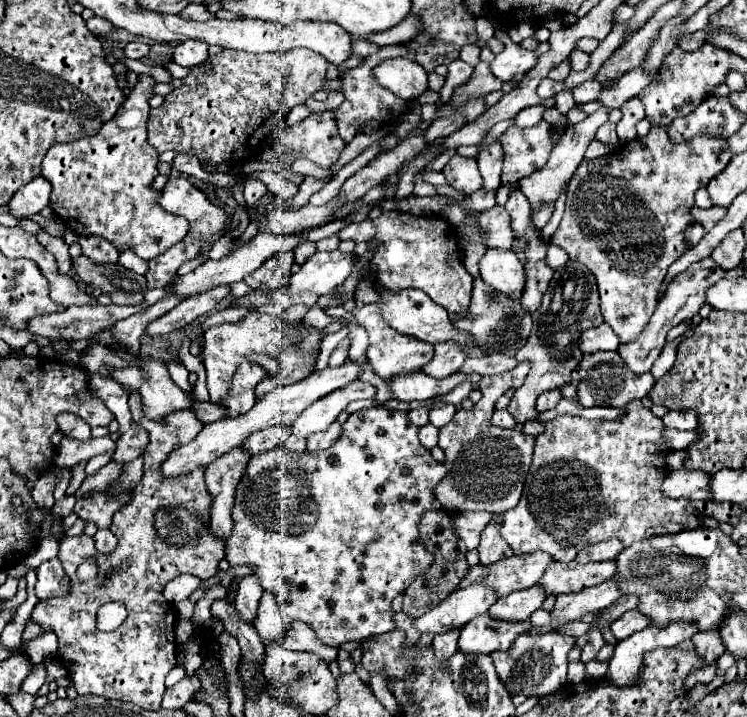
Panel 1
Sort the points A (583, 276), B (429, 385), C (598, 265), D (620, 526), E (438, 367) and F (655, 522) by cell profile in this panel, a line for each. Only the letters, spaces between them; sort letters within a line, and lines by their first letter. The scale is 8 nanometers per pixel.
A
B
C
D F
E

